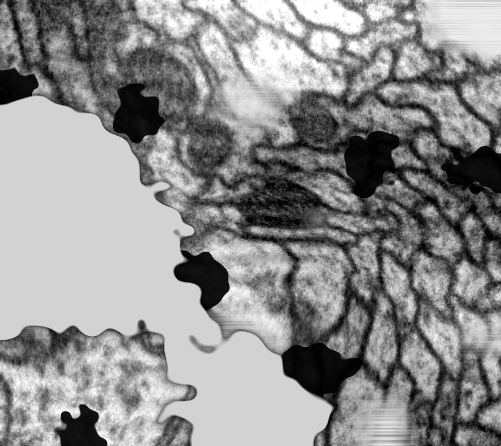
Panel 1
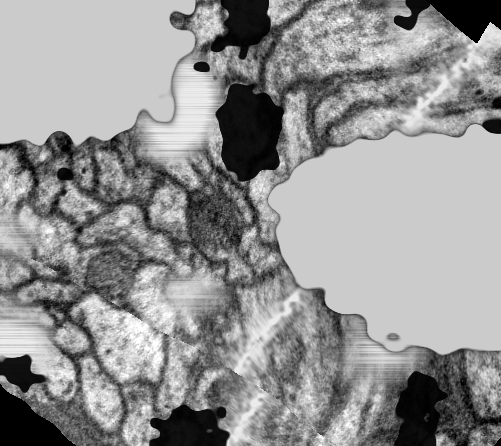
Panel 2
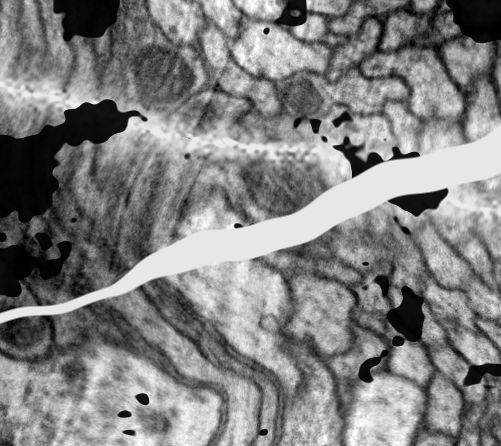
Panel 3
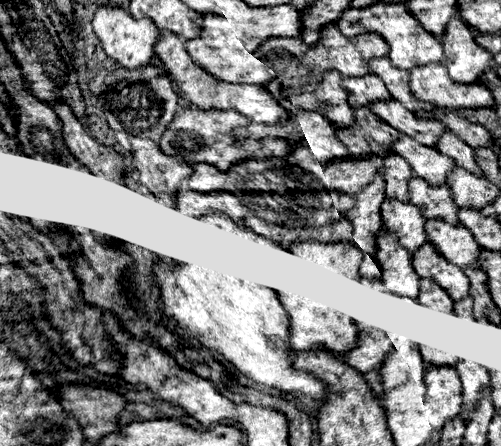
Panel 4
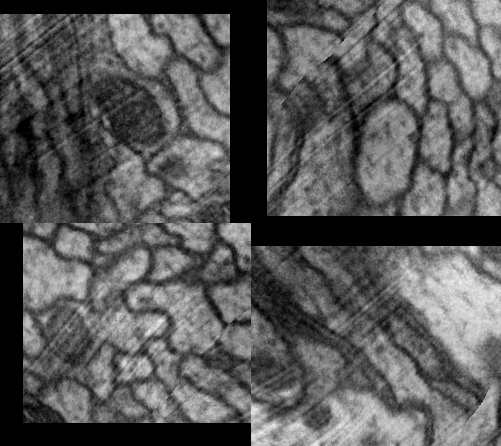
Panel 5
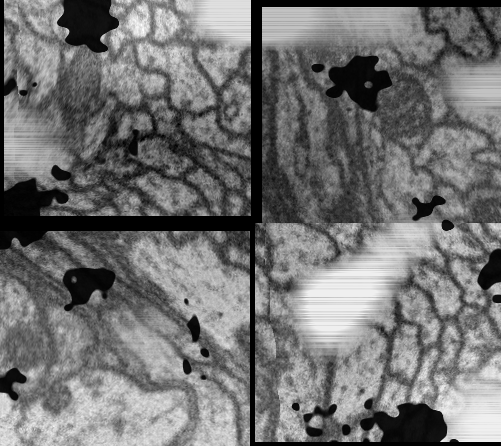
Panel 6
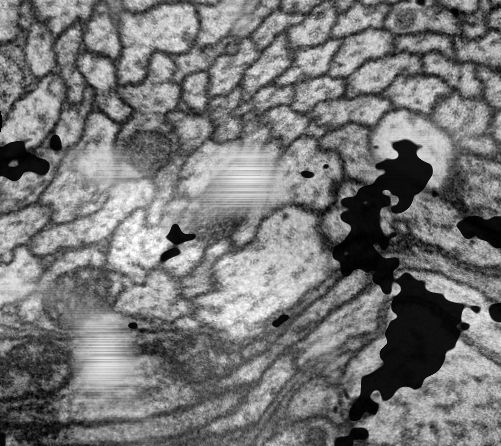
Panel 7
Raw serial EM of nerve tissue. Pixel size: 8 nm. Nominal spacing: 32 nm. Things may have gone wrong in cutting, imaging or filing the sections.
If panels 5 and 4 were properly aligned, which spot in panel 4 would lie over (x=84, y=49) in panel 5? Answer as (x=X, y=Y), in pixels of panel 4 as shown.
(x=81, y=70)

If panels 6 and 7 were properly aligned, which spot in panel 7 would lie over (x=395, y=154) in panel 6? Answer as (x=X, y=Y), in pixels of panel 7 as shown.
(x=130, y=299)

